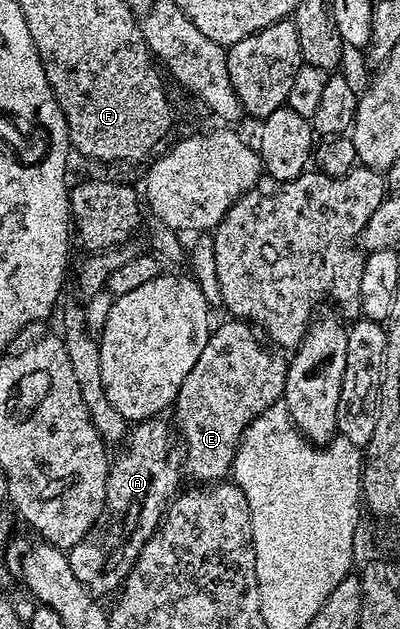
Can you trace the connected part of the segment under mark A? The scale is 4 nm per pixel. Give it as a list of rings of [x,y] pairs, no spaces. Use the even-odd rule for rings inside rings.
[[[157,415],[148,418],[147,421],[135,422],[119,450],[121,453],[117,457],[115,454],[111,458],[106,479],[106,499],[104,500],[107,516],[113,517],[113,521],[108,525],[108,534],[101,541],[92,541],[93,539],[79,541],[73,549],[67,550],[70,571],[74,571],[78,583],[85,585],[97,599],[104,599],[107,593],[115,594],[123,586],[142,547],[151,539],[154,531],[160,528],[160,523],[164,520],[164,514],[172,498],[181,488],[182,453],[178,448],[178,437],[173,426],[169,422],[168,426],[163,421],[164,419],[163,416]]]

